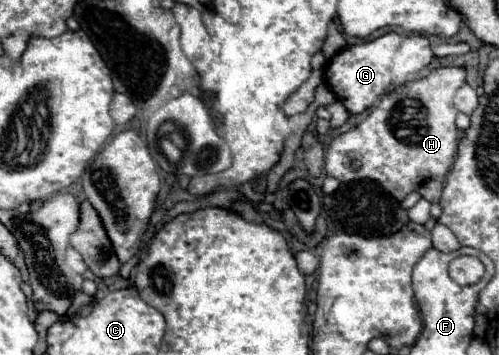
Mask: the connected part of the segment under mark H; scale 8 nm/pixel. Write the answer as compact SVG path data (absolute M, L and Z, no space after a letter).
M440 67L434 69L430 75L396 87L394 91L386 93L382 101L368 113L368 117L350 129L348 133L338 135L326 153L326 173L340 183L356 181L356 179L370 179L382 185L396 201L402 201L408 193L418 191L430 203L438 203L444 187L446 173L454 163L456 149L458 149L458 129L456 129L456 115L458 109L454 107L456 91L466 83L466 69L464 67Z

